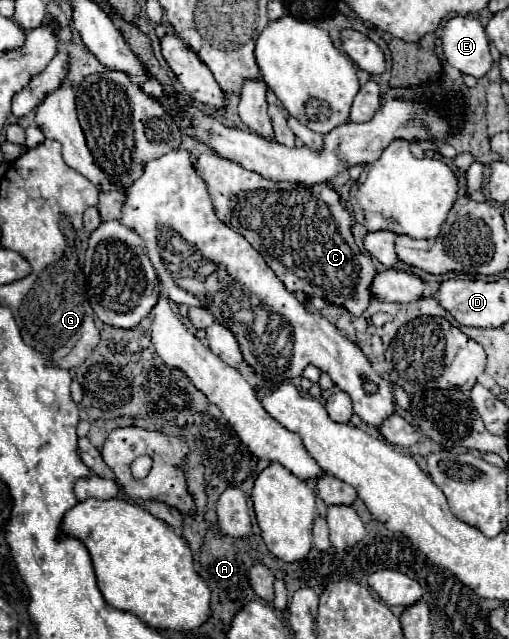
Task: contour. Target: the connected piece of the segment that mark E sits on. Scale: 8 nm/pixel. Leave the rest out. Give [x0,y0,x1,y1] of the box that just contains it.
[442,16,492,76]

